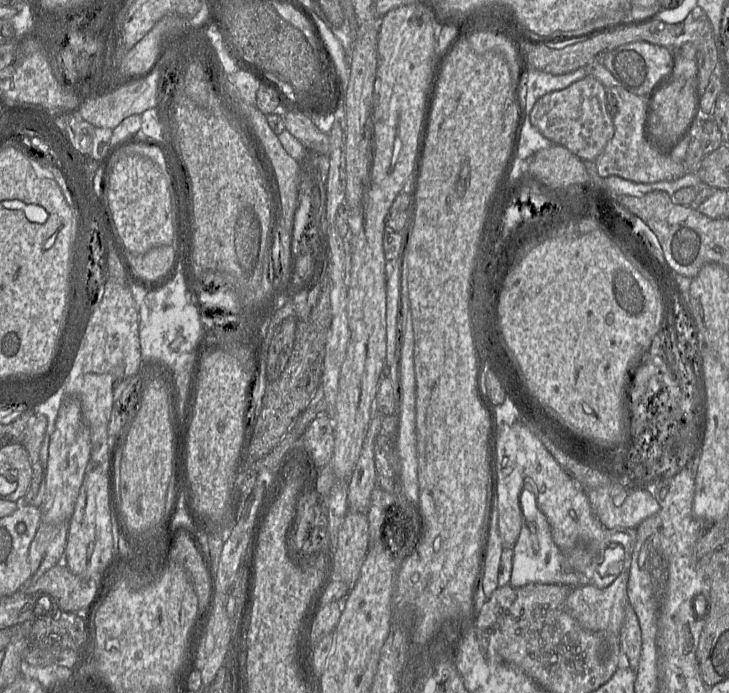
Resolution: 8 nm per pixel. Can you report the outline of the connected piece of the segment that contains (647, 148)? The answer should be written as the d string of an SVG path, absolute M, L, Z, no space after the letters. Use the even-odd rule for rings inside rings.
M602 62L590 63L585 69L587 74L596 78L605 87L606 93L610 91L613 94L618 108L613 117L614 135L595 160L598 174L603 178L620 176L638 183L673 181L686 174L684 161L676 161L671 156L662 155L649 141L645 120L648 98L627 90Z

